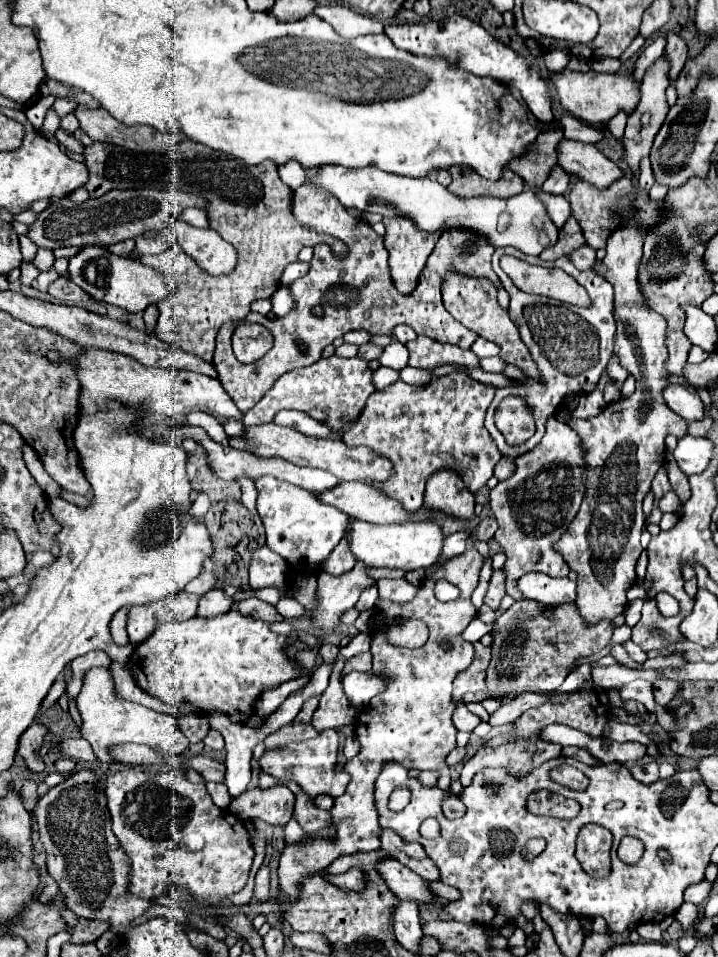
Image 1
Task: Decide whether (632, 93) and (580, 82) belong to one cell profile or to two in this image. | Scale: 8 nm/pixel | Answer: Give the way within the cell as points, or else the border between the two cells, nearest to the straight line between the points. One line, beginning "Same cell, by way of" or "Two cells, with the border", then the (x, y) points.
Same cell, by way of (609, 91)

